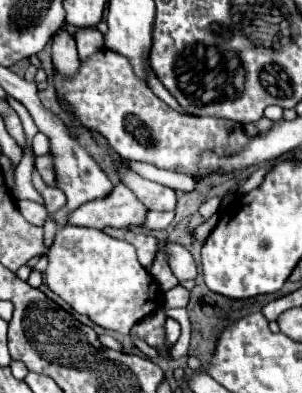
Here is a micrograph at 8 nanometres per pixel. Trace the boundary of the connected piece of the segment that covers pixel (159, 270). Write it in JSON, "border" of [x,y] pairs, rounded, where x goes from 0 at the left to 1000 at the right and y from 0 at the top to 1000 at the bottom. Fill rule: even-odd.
{"border":[[[533,639],[520,654],[513,654],[513,664],[507,664],[507,679],[500,679],[493,690],[500,690],[507,710],[526,720],[533,740],[560,740],[566,730],[593,725],[586,705],[579,705],[579,700],[560,690],[560,674],[546,674],[546,644],[540,644],[540,639]]]}

